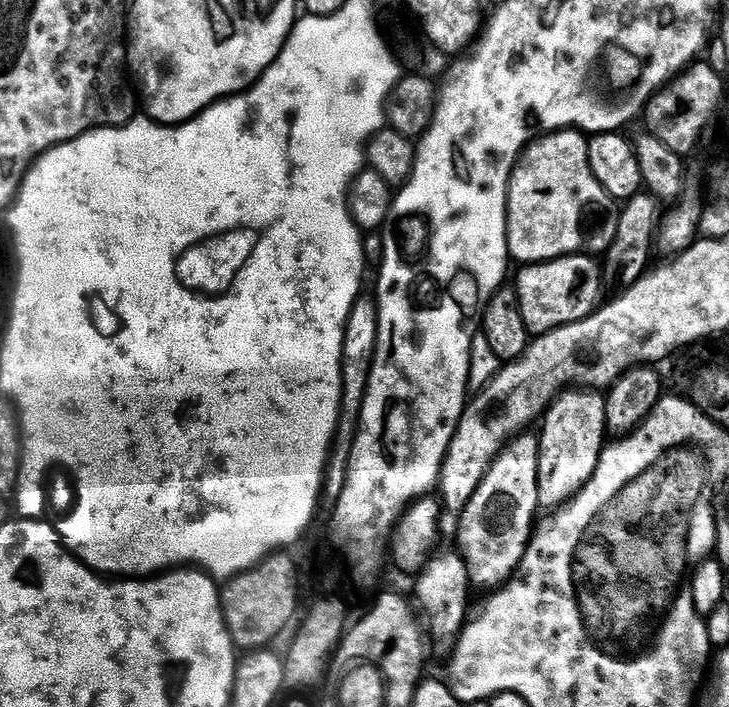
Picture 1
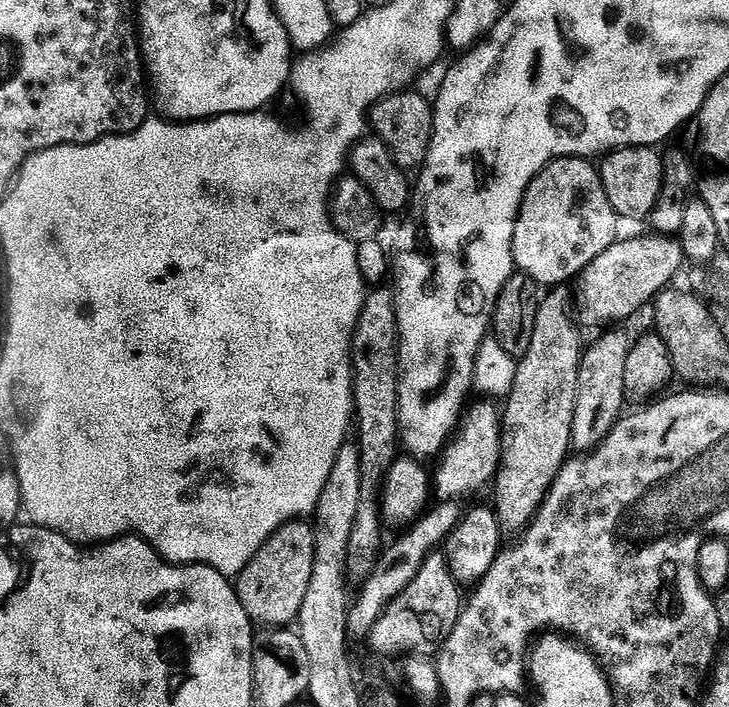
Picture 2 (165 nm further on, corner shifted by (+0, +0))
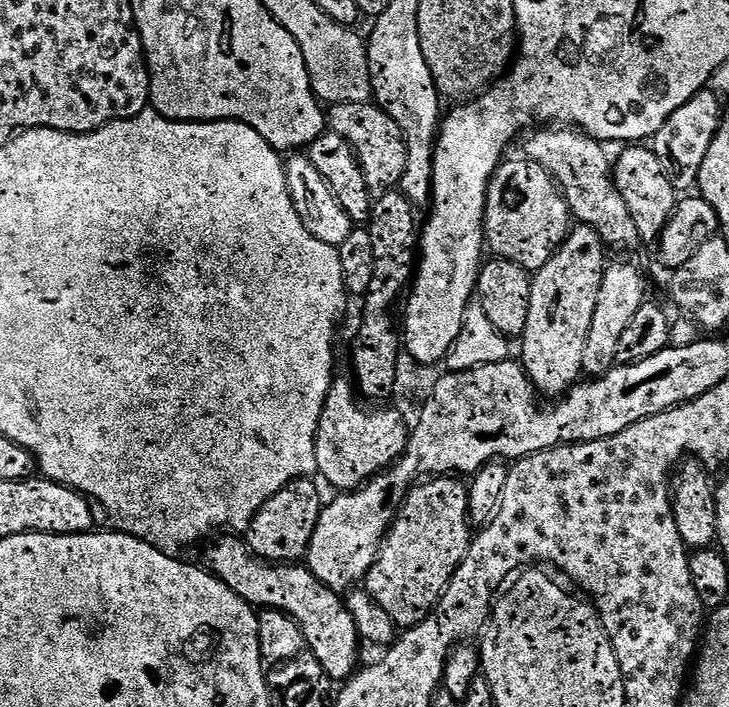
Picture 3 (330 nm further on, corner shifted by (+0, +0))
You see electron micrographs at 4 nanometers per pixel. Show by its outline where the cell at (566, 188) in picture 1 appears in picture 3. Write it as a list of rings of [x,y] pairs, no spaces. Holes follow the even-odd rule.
[[[509,159],[501,163],[488,185],[488,205],[484,211],[486,244],[501,260],[509,260],[530,274],[550,262],[570,231],[570,213],[559,184],[533,160]]]

